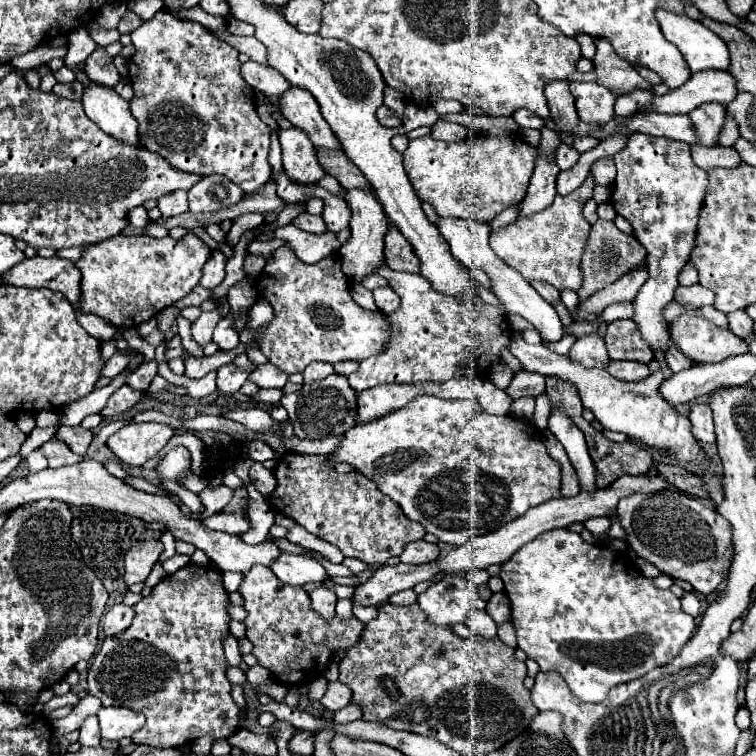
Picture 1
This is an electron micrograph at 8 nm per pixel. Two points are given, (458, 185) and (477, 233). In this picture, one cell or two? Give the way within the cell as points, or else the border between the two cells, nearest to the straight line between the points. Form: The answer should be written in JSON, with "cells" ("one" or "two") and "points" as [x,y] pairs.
{"cells":"two","points":[[439,216],[466,218],[467,220],[471,219],[474,221],[481,221],[482,223],[489,224]]}

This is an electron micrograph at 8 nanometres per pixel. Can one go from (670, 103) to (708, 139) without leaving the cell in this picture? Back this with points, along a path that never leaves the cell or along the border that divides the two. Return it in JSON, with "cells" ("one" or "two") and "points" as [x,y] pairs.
{"cells":"two","points":[[689,115],[693,110],[695,110],[695,108],[698,108],[700,107],[700,105],[706,103],[717,103],[722,105],[722,107],[726,107]]}

